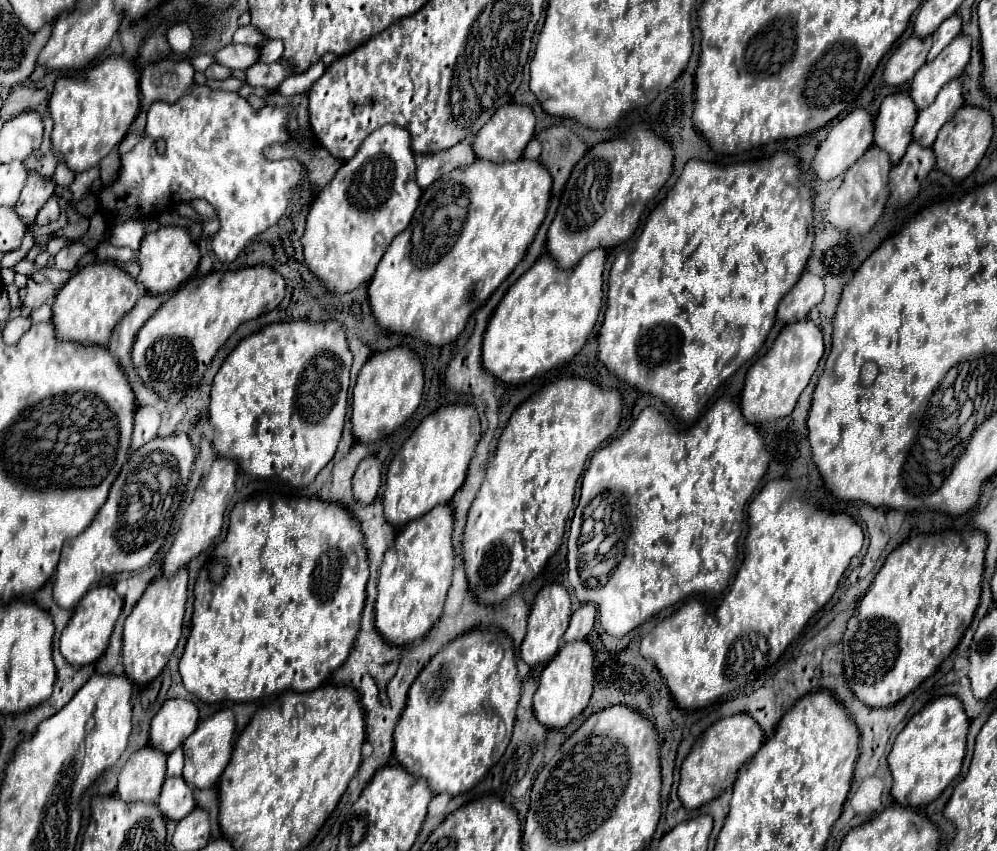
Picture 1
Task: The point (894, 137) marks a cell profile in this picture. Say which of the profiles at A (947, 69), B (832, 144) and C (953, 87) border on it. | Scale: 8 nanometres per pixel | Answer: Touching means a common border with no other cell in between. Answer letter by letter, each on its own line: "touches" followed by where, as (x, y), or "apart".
A: touches (913, 100)
B: touches (874, 129)
C: touches (914, 125)

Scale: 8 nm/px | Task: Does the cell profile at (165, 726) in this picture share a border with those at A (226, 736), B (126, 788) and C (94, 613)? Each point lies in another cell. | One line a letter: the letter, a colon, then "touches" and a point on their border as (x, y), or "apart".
A: touches (192, 733)
B: touches (158, 748)
C: apart

